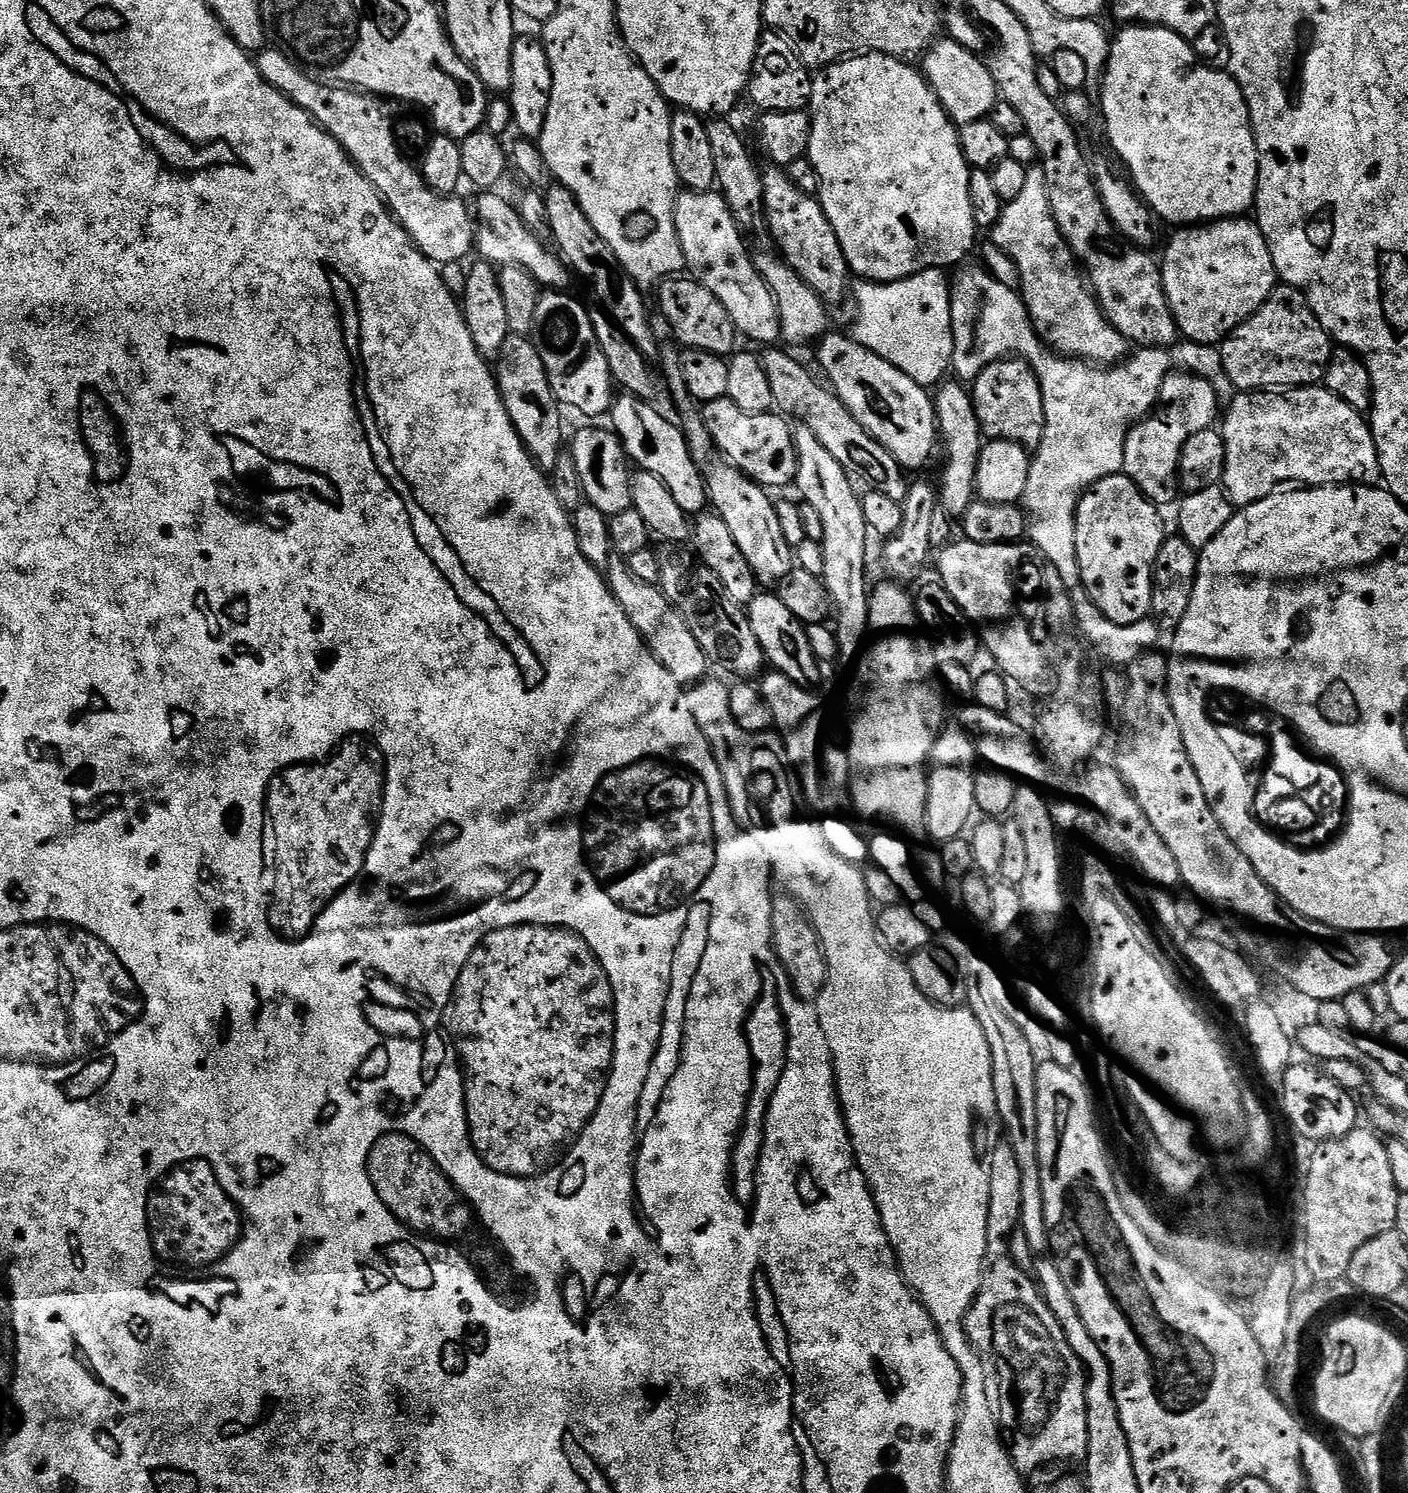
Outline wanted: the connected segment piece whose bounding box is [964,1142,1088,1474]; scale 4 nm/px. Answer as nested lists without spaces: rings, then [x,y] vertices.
[[[999,1142],[999,1143],[1000,1143],[1000,1144],[996,1144],[996,1145],[994,1145],[994,1146],[993,1146],[993,1148],[992,1148],[992,1153],[990,1153],[990,1154],[989,1154],[989,1156],[988,1156],[988,1160],[987,1160],[987,1159],[986,1159],[986,1164],[987,1164],[987,1168],[986,1168],[986,1171],[987,1171],[987,1174],[988,1174],[988,1185],[989,1185],[989,1186],[990,1186],[990,1194],[989,1194],[989,1195],[988,1195],[988,1213],[987,1213],[987,1214],[986,1214],[986,1254],[985,1254],[985,1255],[984,1255],[984,1268],[983,1268],[983,1269],[982,1269],[982,1270],[981,1270],[981,1271],[980,1271],[980,1290],[979,1290],[979,1292],[977,1292],[977,1293],[976,1293],[976,1299],[975,1299],[975,1300],[973,1300],[973,1302],[972,1302],[972,1306],[971,1306],[971,1308],[969,1308],[969,1309],[968,1309],[968,1315],[967,1315],[967,1316],[965,1316],[965,1318],[964,1318],[964,1333],[965,1333],[965,1334],[967,1334],[967,1336],[968,1336],[968,1340],[969,1340],[969,1342],[971,1342],[971,1343],[972,1343],[972,1349],[973,1349],[973,1350],[974,1350],[974,1351],[975,1351],[975,1352],[977,1352],[977,1354],[979,1354],[979,1356],[981,1356],[981,1357],[982,1357],[982,1359],[983,1359],[983,1361],[984,1361],[984,1363],[985,1363],[985,1365],[988,1365],[988,1366],[990,1366],[990,1368],[991,1368],[991,1371],[992,1371],[992,1372],[993,1372],[993,1373],[994,1373],[994,1376],[995,1376],[995,1372],[994,1372],[994,1371],[996,1371],[996,1376],[997,1376],[997,1378],[998,1378],[998,1379],[1000,1379],[1000,1392],[1001,1392],[1001,1394],[1002,1394],[1002,1395],[1004,1395],[1004,1396],[1008,1396],[1008,1397],[1006,1397],[1006,1398],[1005,1398],[1005,1400],[1004,1400],[1004,1401],[1002,1401],[1002,1402],[1001,1402],[1001,1404],[1000,1404],[1000,1401],[999,1401],[999,1404],[998,1404],[998,1423],[999,1423],[999,1425],[1000,1425],[1000,1434],[1001,1434],[1001,1437],[1002,1437],[1002,1439],[1003,1439],[1003,1442],[1004,1442],[1004,1446],[1005,1446],[1005,1448],[1007,1448],[1007,1449],[1008,1449],[1008,1457],[1010,1457],[1010,1458],[1011,1458],[1011,1460],[1012,1460],[1012,1464],[1013,1464],[1013,1465],[1014,1465],[1014,1467],[1015,1467],[1015,1468],[1017,1468],[1017,1470],[1019,1470],[1019,1472],[1020,1472],[1020,1473],[1022,1473],[1022,1474],[1029,1474],[1029,1473],[1028,1473],[1028,1472],[1036,1472],[1036,1471],[1038,1471],[1038,1470],[1039,1470],[1039,1468],[1044,1468],[1044,1467],[1046,1467],[1046,1466],[1047,1466],[1047,1464],[1060,1464],[1060,1463],[1062,1463],[1062,1462],[1063,1462],[1063,1460],[1076,1460],[1076,1462],[1080,1462],[1080,1461],[1083,1461],[1083,1458],[1084,1458],[1084,1455],[1085,1455],[1085,1454],[1086,1454],[1086,1450],[1087,1450],[1087,1449],[1088,1449],[1088,1431],[1087,1431],[1087,1430],[1086,1430],[1086,1373],[1085,1373],[1085,1370],[1084,1370],[1084,1368],[1083,1368],[1083,1366],[1081,1366],[1081,1365],[1080,1365],[1080,1359],[1078,1359],[1078,1358],[1077,1358],[1077,1357],[1076,1357],[1076,1355],[1075,1355],[1075,1354],[1074,1354],[1074,1350],[1070,1350],[1070,1346],[1069,1346],[1069,1345],[1068,1345],[1068,1343],[1067,1343],[1067,1342],[1066,1342],[1066,1334],[1062,1334],[1062,1326],[1058,1326],[1058,1322],[1057,1322],[1057,1321],[1056,1321],[1056,1319],[1055,1319],[1055,1318],[1054,1318],[1054,1314],[1050,1314],[1050,1310],[1049,1310],[1049,1309],[1048,1309],[1048,1307],[1047,1307],[1047,1306],[1046,1306],[1046,1302],[1045,1302],[1045,1301],[1044,1301],[1044,1297],[1043,1297],[1043,1296],[1041,1296],[1041,1295],[1040,1295],[1040,1289],[1039,1289],[1039,1288],[1037,1288],[1037,1287],[1036,1287],[1036,1283],[1035,1283],[1035,1281],[1034,1281],[1034,1280],[1033,1280],[1033,1279],[1032,1279],[1032,1278],[1031,1278],[1031,1277],[1030,1277],[1030,1276],[1029,1276],[1029,1273],[1028,1273],[1028,1272],[1027,1272],[1027,1271],[1025,1271],[1025,1269],[1022,1269],[1022,1268],[1019,1268],[1019,1266],[1017,1266],[1017,1264],[1016,1264],[1016,1263],[1015,1263],[1015,1262],[1014,1262],[1014,1258],[1013,1258],[1013,1257],[1012,1257],[1012,1233],[1013,1233],[1013,1232],[1015,1232],[1015,1231],[1017,1231],[1017,1229],[1019,1229],[1019,1226],[1020,1226],[1020,1215],[1021,1215],[1021,1214],[1022,1214],[1022,1174],[1021,1174],[1021,1173],[1020,1173],[1020,1172],[1019,1172],[1019,1171],[1018,1171],[1018,1162],[1017,1162],[1017,1160],[1015,1160],[1015,1159],[1014,1159],[1014,1150],[1010,1150],[1010,1146],[1009,1146],[1009,1145],[1008,1145],[1008,1143],[1006,1143],[1006,1142]]]

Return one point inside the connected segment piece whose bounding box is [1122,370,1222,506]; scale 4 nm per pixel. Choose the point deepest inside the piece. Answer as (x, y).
(1187, 405)

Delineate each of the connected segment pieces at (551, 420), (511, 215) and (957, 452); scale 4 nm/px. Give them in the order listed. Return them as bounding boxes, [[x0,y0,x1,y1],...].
[[494,335,566,474],[474,190,570,290],[934,383,982,518]]

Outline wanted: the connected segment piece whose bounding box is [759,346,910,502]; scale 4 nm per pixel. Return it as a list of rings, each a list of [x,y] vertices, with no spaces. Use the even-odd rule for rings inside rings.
[[[768,346],[759,353],[762,366],[766,370],[766,378],[770,378],[772,399],[777,405],[785,408],[785,413],[793,412],[800,419],[803,427],[814,430],[814,434],[842,466],[851,470],[857,477],[865,476],[875,491],[888,495],[890,498],[902,502],[908,493],[910,483],[905,469],[900,463],[874,439],[863,426],[852,417],[850,410],[836,397],[831,387],[819,384],[794,357],[783,352],[780,346]],[[824,387],[824,388],[823,388]],[[788,411],[788,412],[787,412]],[[856,472],[857,473],[856,473]]]

